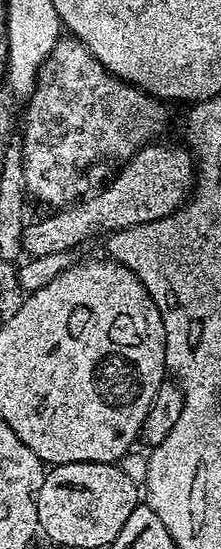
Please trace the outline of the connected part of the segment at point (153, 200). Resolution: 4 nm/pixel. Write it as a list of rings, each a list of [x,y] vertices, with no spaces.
[[[150,144],[147,146],[142,146],[132,158],[128,159],[124,163],[125,166],[122,168],[121,172],[114,178],[113,183],[110,186],[105,187],[99,194],[95,195],[94,198],[89,198],[86,202],[81,202],[78,206],[66,205],[65,211],[62,214],[53,214],[50,218],[41,218],[38,222],[30,221],[25,227],[23,232],[23,240],[21,241],[21,249],[24,251],[29,258],[38,258],[39,256],[55,256],[55,252],[73,252],[76,251],[76,246],[81,246],[84,244],[88,238],[93,238],[96,236],[100,230],[105,230],[104,232],[116,232],[118,230],[126,230],[132,226],[138,226],[139,224],[147,224],[148,222],[154,222],[155,220],[163,220],[164,218],[169,218],[171,215],[176,214],[182,206],[188,203],[194,189],[195,189],[195,158],[192,153],[189,154],[181,146],[157,146],[161,144]]]

